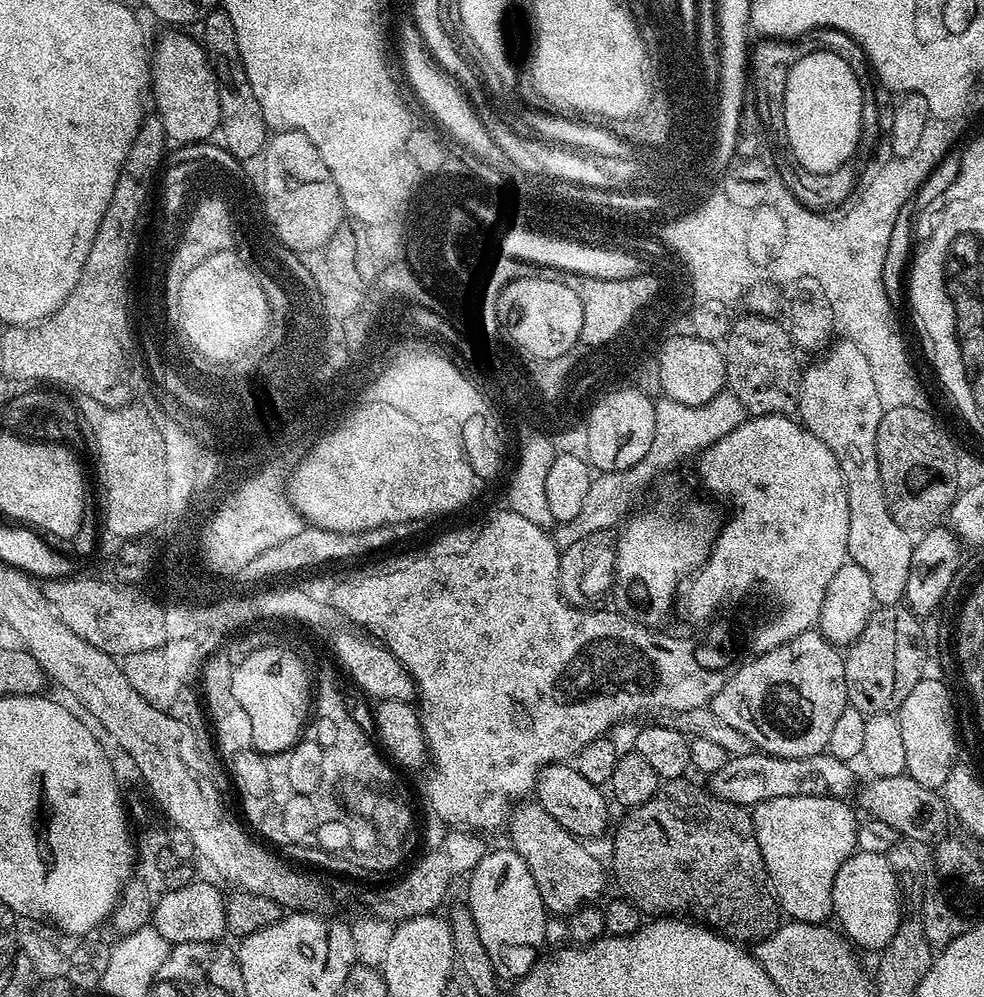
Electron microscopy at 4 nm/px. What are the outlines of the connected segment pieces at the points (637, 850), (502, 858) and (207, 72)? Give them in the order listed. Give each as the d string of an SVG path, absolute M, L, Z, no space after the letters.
M681 778L663 781L659 790L654 794L654 798L650 798L650 802L642 802L642 806L631 809L625 816L628 817L617 826L616 837L612 840L612 870L610 866L610 872L612 876L616 875L616 884L624 891L621 892L623 899L638 906L645 917L672 918L677 914L687 914L693 921L719 932L720 935L726 936L730 940L743 942L745 945L749 944L748 946L759 944L761 940L770 938L770 934L779 930L782 913L779 904L776 903L776 894L772 890L772 884L768 881L766 862L762 858L762 850L756 841L751 811L745 805L726 802L715 796L707 787L699 788L698 785L691 784L688 778Z
M508 846L485 851L467 877L466 903L472 911L474 926L478 926L478 938L482 938L482 946L486 946L497 973L511 978L526 975L536 964L536 951L544 944L550 913L544 908L530 868L519 853Z
M168 30L164 37L157 42L156 48L154 44L154 51L150 56L150 96L151 99L156 99L155 115L159 117L162 126L164 127L164 135L169 141L177 140L177 145L199 144L201 142L208 142L217 135L220 126L220 85L216 83L216 75L212 72L212 65L208 63L208 56L204 53L203 48L200 47L199 39L187 36L187 31L184 30Z

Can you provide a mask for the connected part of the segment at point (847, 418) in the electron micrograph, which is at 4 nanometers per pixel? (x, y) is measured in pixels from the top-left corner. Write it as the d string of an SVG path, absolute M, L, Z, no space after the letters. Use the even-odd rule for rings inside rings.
M840 338L836 342L829 343L822 354L815 357L817 360L800 373L800 397L796 403L798 420L826 442L834 458L838 458L850 506L848 554L851 563L862 566L862 570L870 574L877 605L896 606L904 600L914 540L905 528L894 522L882 490L882 474L873 445L880 421L880 405L868 366L861 352L852 348L850 339Z

